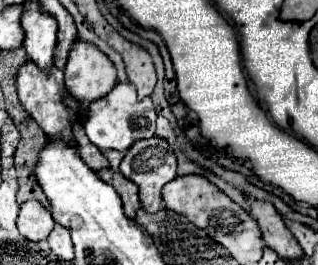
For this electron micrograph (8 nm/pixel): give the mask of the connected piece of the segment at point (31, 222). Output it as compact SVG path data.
M26 201L18 213L18 229L28 241L42 241L50 235L54 219L38 201Z

